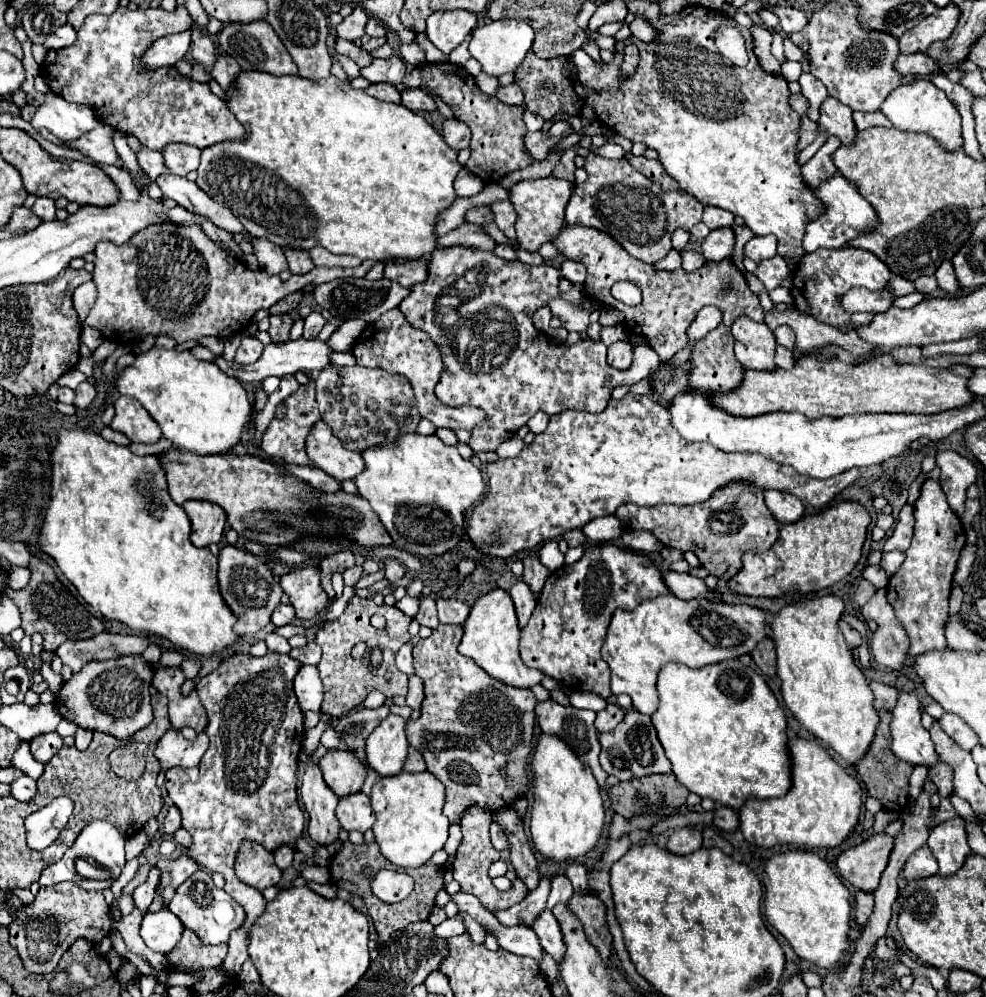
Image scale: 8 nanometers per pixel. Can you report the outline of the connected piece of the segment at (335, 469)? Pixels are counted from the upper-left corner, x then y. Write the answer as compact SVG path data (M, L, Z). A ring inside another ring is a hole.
M318 421L312 427L312 433L306 439L306 451L314 465L318 465L338 481L354 479L364 469L362 455L344 449L338 437L332 435L332 429L324 425L324 421Z

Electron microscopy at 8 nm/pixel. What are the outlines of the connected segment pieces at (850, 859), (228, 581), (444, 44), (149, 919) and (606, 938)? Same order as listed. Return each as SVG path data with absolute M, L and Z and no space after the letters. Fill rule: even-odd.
M886 833L872 835L862 845L840 853L836 861L838 873L856 889L872 893L880 883L880 877L888 865L892 849L894 837Z
M224 545L218 555L218 581L224 601L238 615L238 623L234 625L236 633L242 637L252 637L270 625L270 613L280 605L280 597L284 593L268 565L258 555L252 555L250 551L238 549L234 545Z
M436 11L428 17L428 37L446 55L456 49L476 27L478 17L468 11Z
M162 909L158 913L146 913L140 925L140 937L144 939L148 949L162 955L170 953L170 949L178 945L182 933L182 921L178 921L178 917L174 917L174 913L170 913L168 909Z
M594 893L578 895L568 901L568 907L580 917L584 923L584 931L590 939L590 943L600 951L600 955L606 959L612 953L612 935L606 923L606 905L596 897Z

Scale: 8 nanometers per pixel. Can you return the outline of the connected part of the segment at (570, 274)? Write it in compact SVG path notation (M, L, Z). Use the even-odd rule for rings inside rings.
M566 259L566 261L562 263L562 267L560 267L560 273L562 273L568 281L578 283L578 285L582 285L584 279L586 279L586 267L584 267L580 261L570 261L570 259Z

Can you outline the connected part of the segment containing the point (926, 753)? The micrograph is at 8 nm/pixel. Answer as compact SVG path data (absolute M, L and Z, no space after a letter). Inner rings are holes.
M900 693L892 711L892 751L902 761L912 765L932 767L940 763L940 757L930 741L930 733L920 725L920 701L910 693Z

